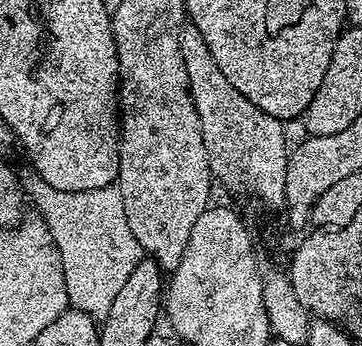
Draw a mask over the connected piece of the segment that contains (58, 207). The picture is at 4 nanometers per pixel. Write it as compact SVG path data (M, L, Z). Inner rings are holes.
M32 168L24 174L24 194L34 201L37 213L45 219L52 232L56 248L60 252L60 260L64 268L64 282L68 292L70 306L75 310L89 314L95 320L108 316L108 308L112 308L112 300L120 293L120 287L128 281L132 268L136 268L140 251L136 236L132 236L132 228L128 228L128 216L124 216L124 200L120 200L117 185L104 188L92 188L88 192L64 192L60 188L52 188Z

